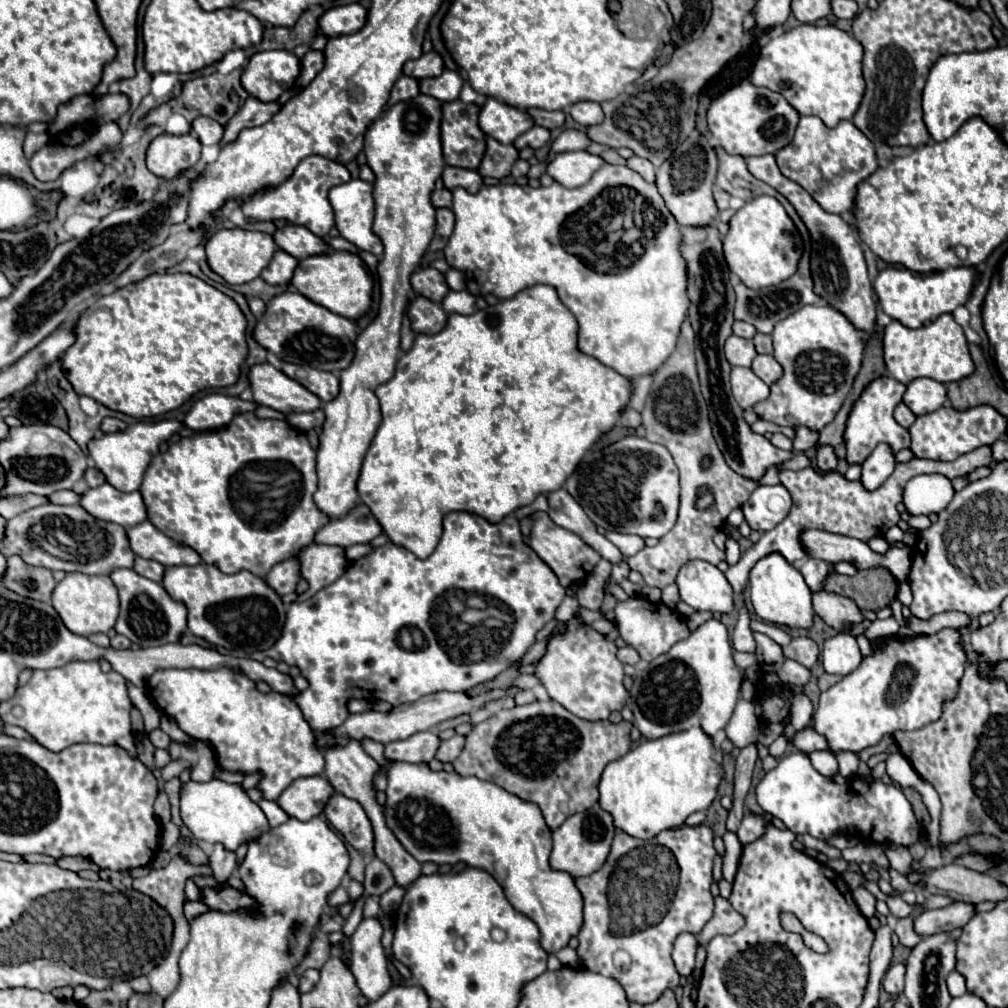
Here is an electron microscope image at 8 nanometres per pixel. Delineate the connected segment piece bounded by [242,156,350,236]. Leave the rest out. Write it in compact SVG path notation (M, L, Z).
M308 156L298 164L294 174L282 182L278 188L258 192L252 198L248 198L242 204L242 212L250 222L262 222L262 220L288 220L300 226L306 226L310 232L318 236L326 236L330 228L334 226L334 210L328 202L328 190L332 186L344 184L350 180L350 172L332 160L326 160L322 156Z

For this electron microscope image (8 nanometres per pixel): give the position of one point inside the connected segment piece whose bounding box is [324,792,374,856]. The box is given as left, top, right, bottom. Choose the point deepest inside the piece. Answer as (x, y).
(347, 816)

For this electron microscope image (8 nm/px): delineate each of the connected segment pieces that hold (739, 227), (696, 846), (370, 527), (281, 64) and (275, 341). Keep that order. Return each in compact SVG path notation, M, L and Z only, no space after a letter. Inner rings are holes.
M758 196L742 206L730 220L730 232L724 236L724 256L728 268L740 276L748 288L776 286L788 280L802 258L802 240L786 214L784 206L774 196Z
M684 824L664 830L652 840L638 840L618 830L604 866L586 878L576 878L584 896L584 926L578 934L578 954L588 970L618 980L628 1000L648 1004L666 988L674 990L678 986L680 974L670 958L672 944L678 934L700 930L714 910L710 884L716 850L712 838L714 832L706 824ZM618 950L630 956L626 968L614 964Z
M358 502L352 510L348 510L346 516L330 520L318 534L318 544L336 544L336 546L352 546L370 542L376 536L380 536L384 530L376 516L370 512L370 508L362 502Z
M290 50L258 52L242 72L242 86L260 100L274 102L300 76L300 58Z
M284 292L268 302L268 308L254 330L254 338L258 340L258 344L274 352L284 362L312 366L326 372L338 372L348 368L354 360L358 326L354 320L332 314L328 308L306 300L298 292Z

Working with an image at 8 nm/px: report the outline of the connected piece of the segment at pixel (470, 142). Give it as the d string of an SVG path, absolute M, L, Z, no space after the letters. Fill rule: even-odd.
M460 98L442 104L442 150L448 166L478 170L486 136L478 126L478 104L464 104Z

